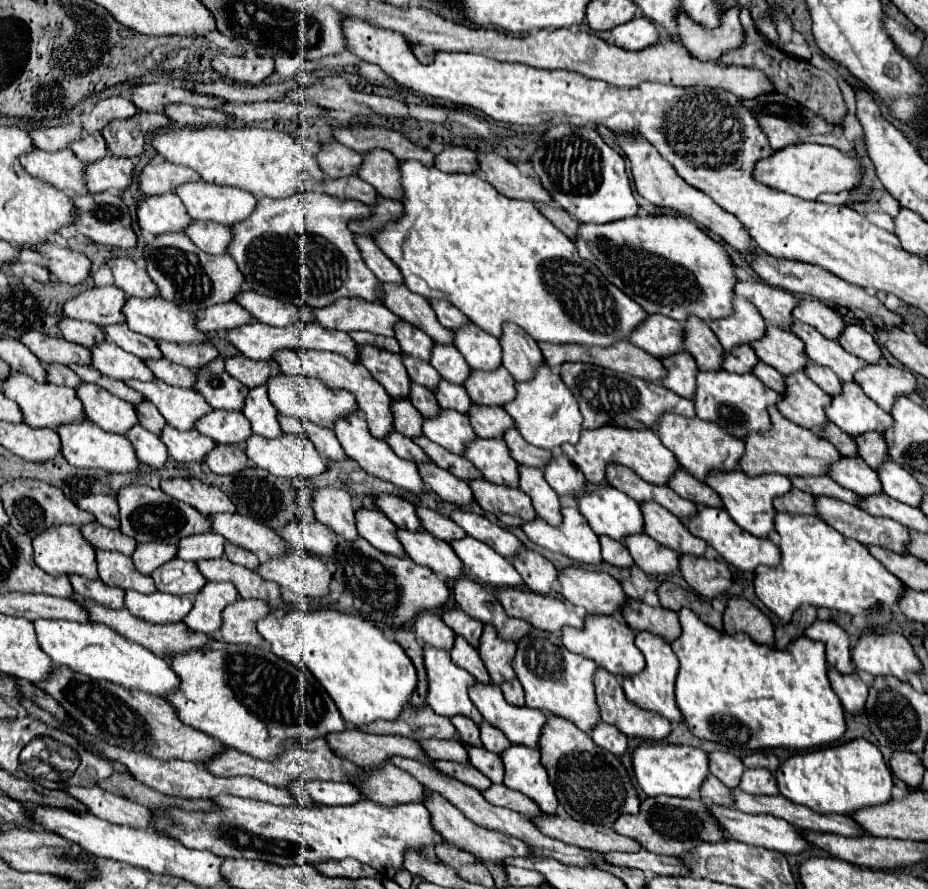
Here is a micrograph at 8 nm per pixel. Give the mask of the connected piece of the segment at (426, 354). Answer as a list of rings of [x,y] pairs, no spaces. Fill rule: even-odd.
[[[401,321],[395,325],[395,339],[401,345],[401,351],[409,357],[417,357],[421,361],[431,361],[431,351],[433,351],[433,341],[429,339],[427,333],[419,331],[417,327]]]

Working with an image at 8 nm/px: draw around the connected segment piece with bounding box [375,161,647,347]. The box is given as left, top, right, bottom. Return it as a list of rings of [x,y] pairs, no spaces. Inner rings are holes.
[[[401,161],[401,177],[403,177],[403,189],[405,189],[405,217],[399,219],[397,223],[389,223],[387,231],[381,231],[375,237],[375,243],[383,249],[383,253],[401,269],[403,277],[405,277],[405,285],[417,293],[423,295],[427,301],[433,299],[443,299],[449,301],[451,305],[455,305],[461,313],[465,313],[477,327],[481,327],[483,331],[487,331],[489,335],[501,337],[503,335],[503,323],[515,323],[521,329],[525,329],[537,343],[553,343],[553,345],[583,345],[583,347],[611,347],[617,341],[627,341],[627,335],[631,335],[631,331],[635,331],[635,327],[639,327],[639,323],[643,323],[643,319],[647,319],[647,313],[643,311],[643,307],[639,307],[635,301],[631,301],[623,291],[619,291],[619,287],[615,287],[613,283],[609,283],[599,267],[595,267],[591,261],[581,259],[577,253],[575,243],[561,233],[531,201],[519,201],[519,199],[507,199],[505,195],[499,195],[483,177],[479,175],[449,175],[439,171],[437,167],[425,167],[419,165],[417,161]]]

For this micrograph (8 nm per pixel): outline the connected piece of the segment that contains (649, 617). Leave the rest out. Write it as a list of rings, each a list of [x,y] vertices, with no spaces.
[[[631,599],[631,603],[623,607],[623,617],[631,629],[649,631],[653,635],[663,637],[667,643],[673,643],[673,639],[681,633],[679,617],[675,611],[663,607],[655,609],[645,603],[637,603],[635,599]]]

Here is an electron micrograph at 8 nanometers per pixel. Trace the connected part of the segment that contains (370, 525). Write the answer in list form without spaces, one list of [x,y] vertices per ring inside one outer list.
[[[361,509],[355,513],[355,519],[357,519],[359,535],[363,539],[367,539],[373,547],[377,547],[379,551],[383,551],[387,555],[405,557],[403,545],[399,543],[397,535],[395,535],[397,527],[383,513]]]

